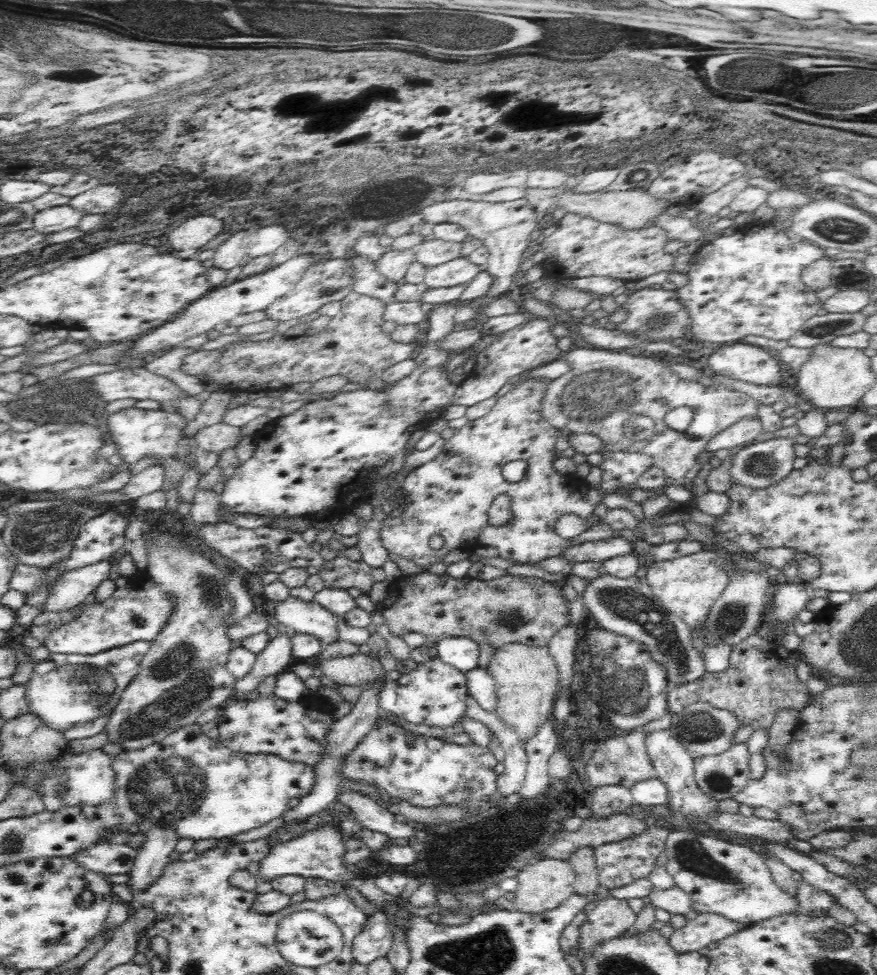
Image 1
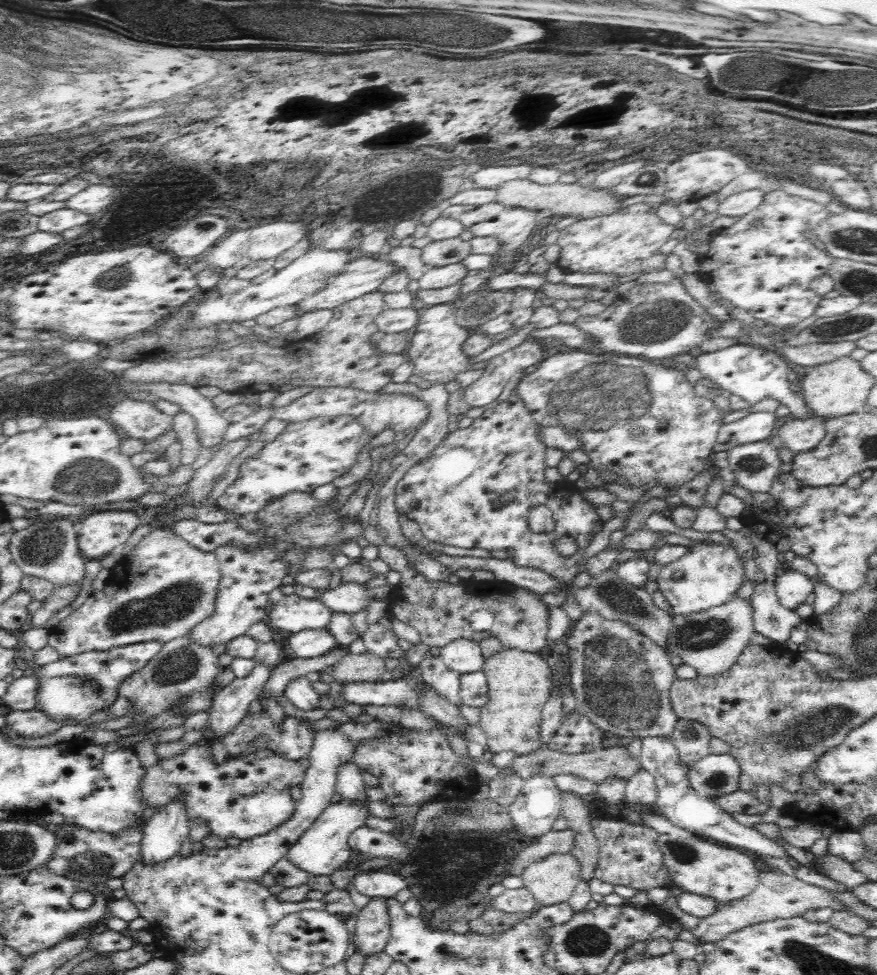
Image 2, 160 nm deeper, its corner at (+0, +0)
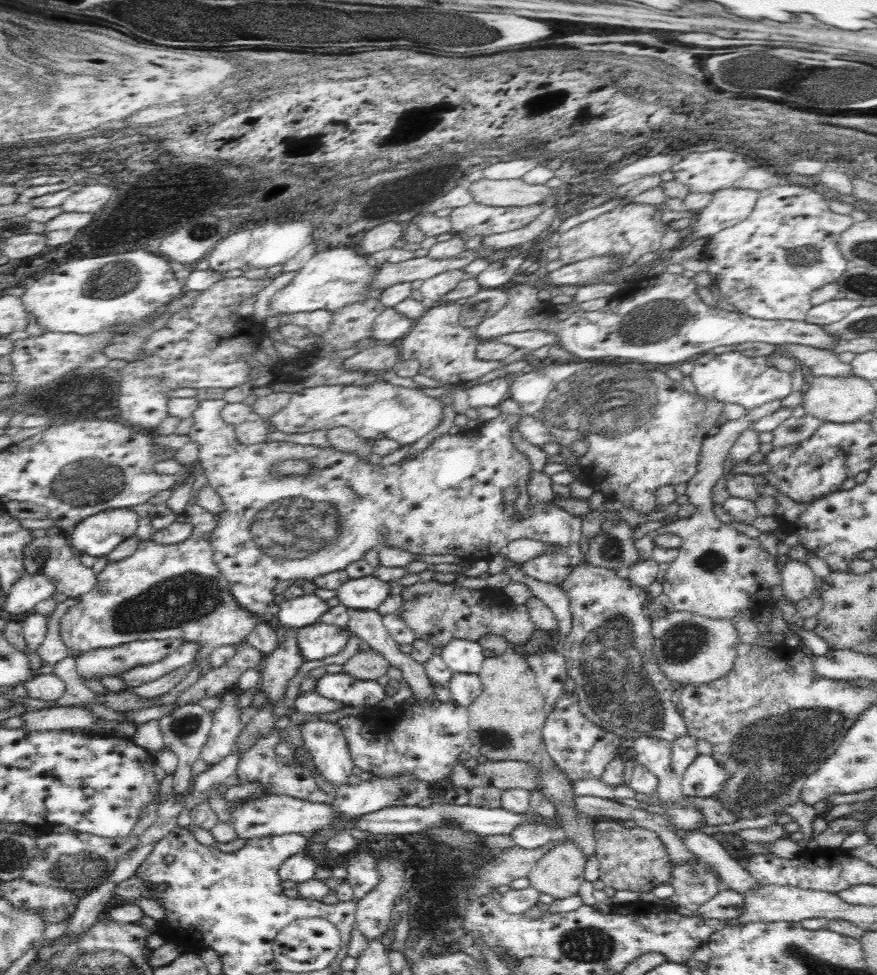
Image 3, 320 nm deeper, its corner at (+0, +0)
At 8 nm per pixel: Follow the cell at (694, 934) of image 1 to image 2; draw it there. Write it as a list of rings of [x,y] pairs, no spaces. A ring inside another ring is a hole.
[[[774,871],[760,872],[758,873],[758,886],[750,894],[746,894],[744,898],[723,904],[714,914],[701,919],[697,927],[692,930],[692,934],[698,940],[702,940],[702,942],[715,943],[718,940],[722,940],[724,936],[728,936],[728,934],[732,934],[732,932],[736,932],[736,930],[751,924],[794,918],[795,916],[802,917],[809,910],[821,908],[832,909],[832,912],[849,912],[843,902],[840,902],[831,892],[823,887],[810,885],[784,873],[774,873]]]

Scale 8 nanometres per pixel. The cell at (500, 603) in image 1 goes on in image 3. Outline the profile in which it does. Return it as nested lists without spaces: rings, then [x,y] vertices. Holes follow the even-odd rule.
[[[456,579],[448,583],[433,580],[407,586],[402,590],[401,595],[403,605],[398,611],[404,622],[412,630],[416,639],[427,640],[435,647],[444,646],[454,639],[476,642],[484,634],[494,634],[505,638],[512,649],[513,644],[526,644],[536,629],[534,623],[530,621],[526,605],[514,605],[503,590],[496,588],[465,589],[456,583]]]

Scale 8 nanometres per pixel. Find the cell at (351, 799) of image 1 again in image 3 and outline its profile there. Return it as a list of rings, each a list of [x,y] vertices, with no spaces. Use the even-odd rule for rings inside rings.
[[[304,718],[302,721],[289,720],[285,723],[286,728],[300,726],[300,735],[302,735],[302,747],[310,753],[312,760],[321,776],[334,785],[345,785],[349,776],[352,775],[353,763],[347,748],[347,743],[343,737],[343,728],[341,723],[333,724],[324,722],[317,718]]]

